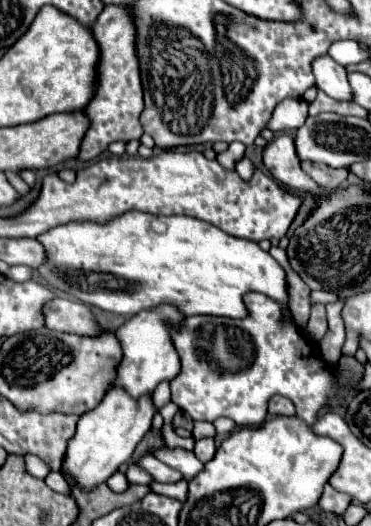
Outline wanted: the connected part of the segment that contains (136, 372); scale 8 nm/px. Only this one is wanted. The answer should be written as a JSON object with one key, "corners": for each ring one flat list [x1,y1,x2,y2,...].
{"corners":[[158,305,154,309,140,311,130,321,126,321,116,337,122,343,124,359,118,365,118,377,114,385,124,387,134,399,148,395,164,379,174,379,180,373,180,357,172,343,172,331,176,331,184,321,184,313,174,305]]}

